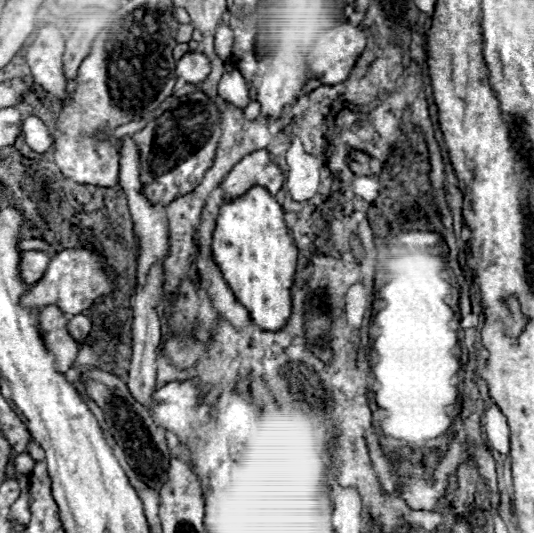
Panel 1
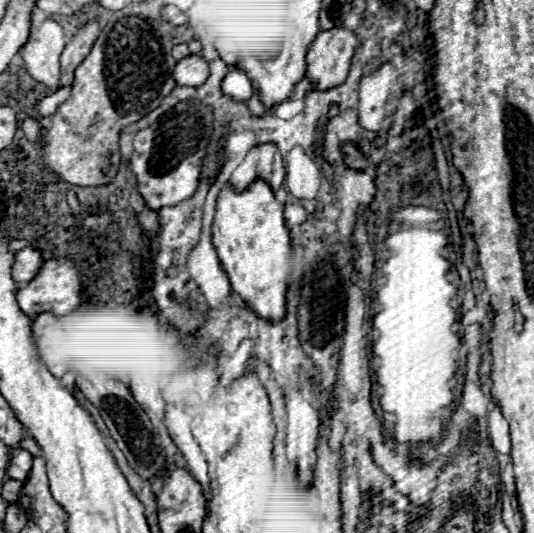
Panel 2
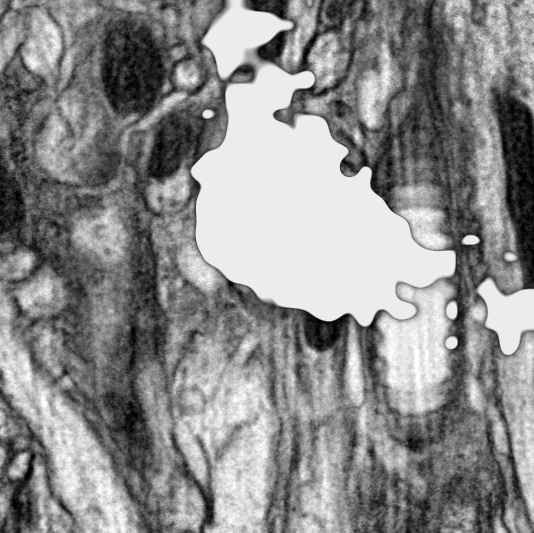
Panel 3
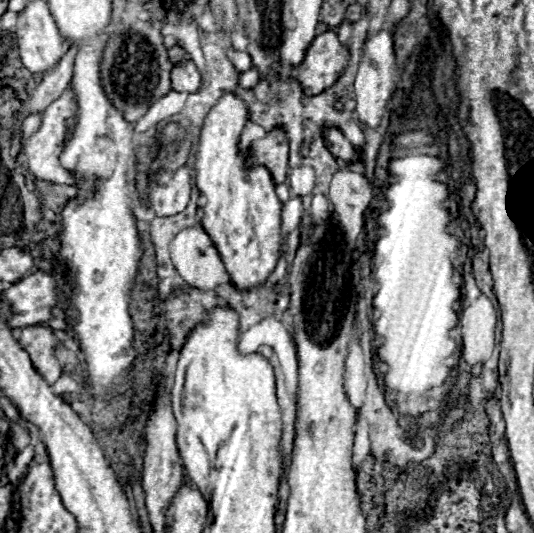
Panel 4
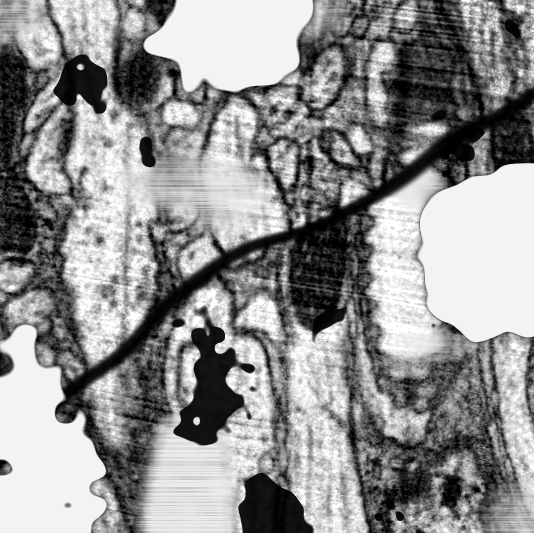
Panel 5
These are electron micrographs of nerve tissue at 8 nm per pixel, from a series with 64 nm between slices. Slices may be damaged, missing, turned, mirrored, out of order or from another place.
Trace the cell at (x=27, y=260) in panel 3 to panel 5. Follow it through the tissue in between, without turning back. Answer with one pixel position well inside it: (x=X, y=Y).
(x=12, y=276)

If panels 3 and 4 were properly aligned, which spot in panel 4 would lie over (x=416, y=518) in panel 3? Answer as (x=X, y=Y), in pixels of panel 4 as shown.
(x=416, y=518)

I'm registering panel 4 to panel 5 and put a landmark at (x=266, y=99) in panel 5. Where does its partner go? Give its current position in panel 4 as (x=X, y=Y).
(x=258, y=88)

